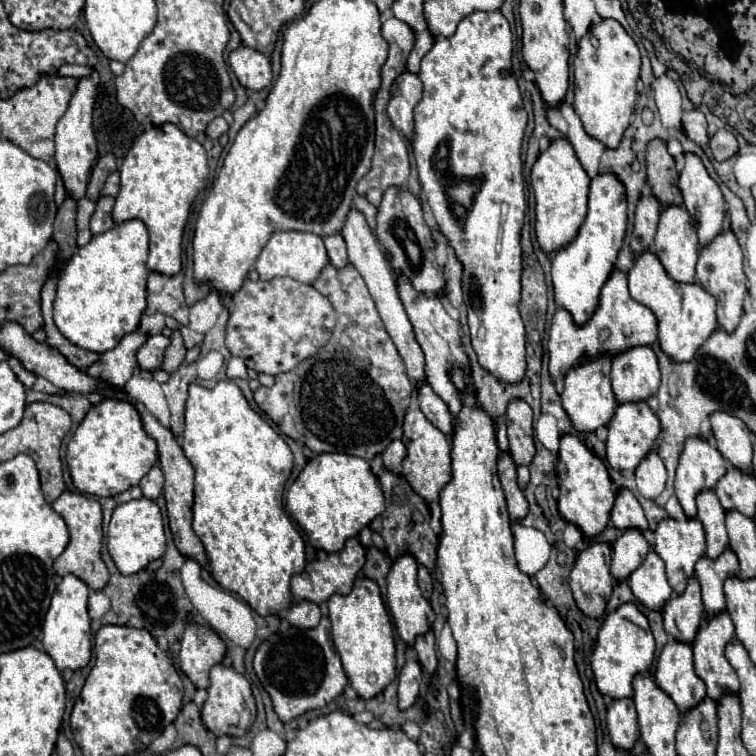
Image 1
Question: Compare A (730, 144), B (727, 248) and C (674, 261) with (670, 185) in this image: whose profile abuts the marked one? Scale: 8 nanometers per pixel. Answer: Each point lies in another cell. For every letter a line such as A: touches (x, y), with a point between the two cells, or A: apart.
A: apart
B: apart
C: touches (672, 205)

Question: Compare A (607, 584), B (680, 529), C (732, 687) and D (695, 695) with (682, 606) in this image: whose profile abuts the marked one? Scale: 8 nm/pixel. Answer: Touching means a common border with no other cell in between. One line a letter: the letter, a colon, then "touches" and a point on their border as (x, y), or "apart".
A: apart
B: touches (685, 588)
C: touches (697, 630)
D: touches (681, 641)

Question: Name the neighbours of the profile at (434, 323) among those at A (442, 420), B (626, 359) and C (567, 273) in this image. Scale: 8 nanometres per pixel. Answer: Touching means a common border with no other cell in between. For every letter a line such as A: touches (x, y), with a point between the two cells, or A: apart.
A: touches (439, 397)
B: apart
C: apart

